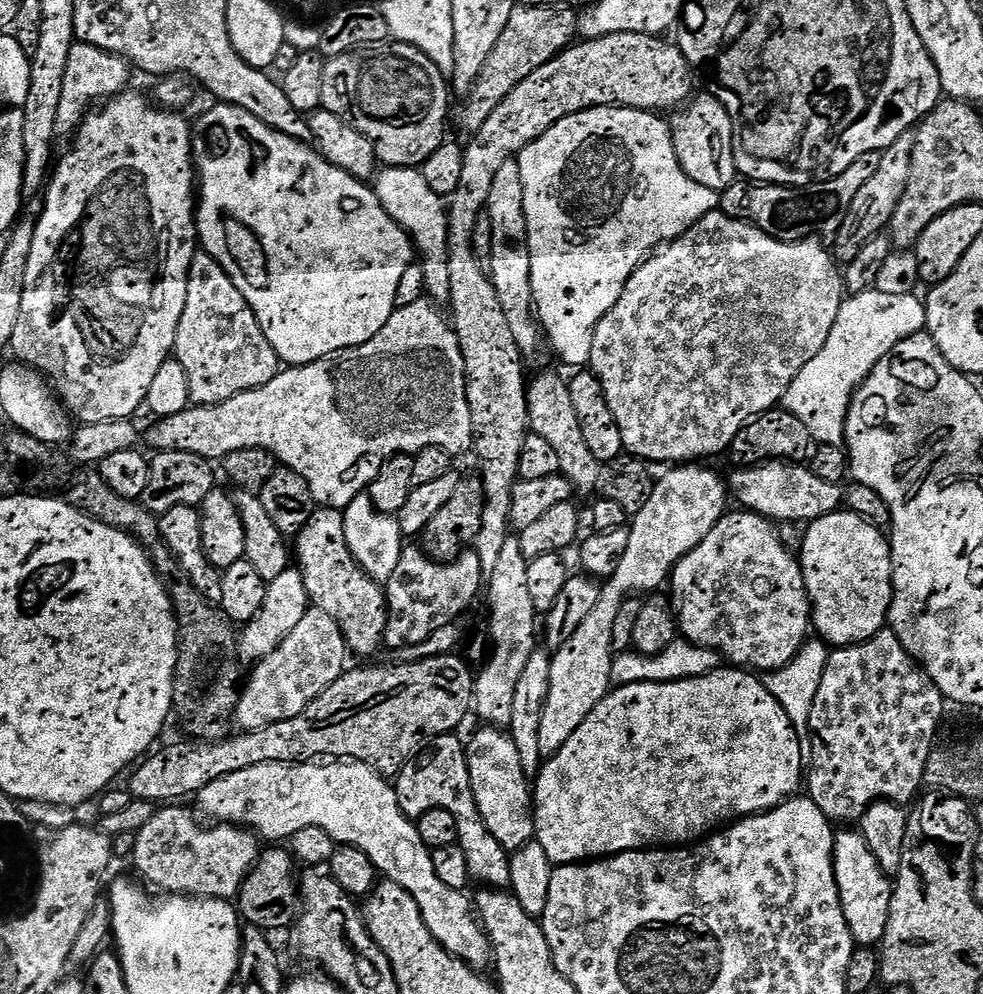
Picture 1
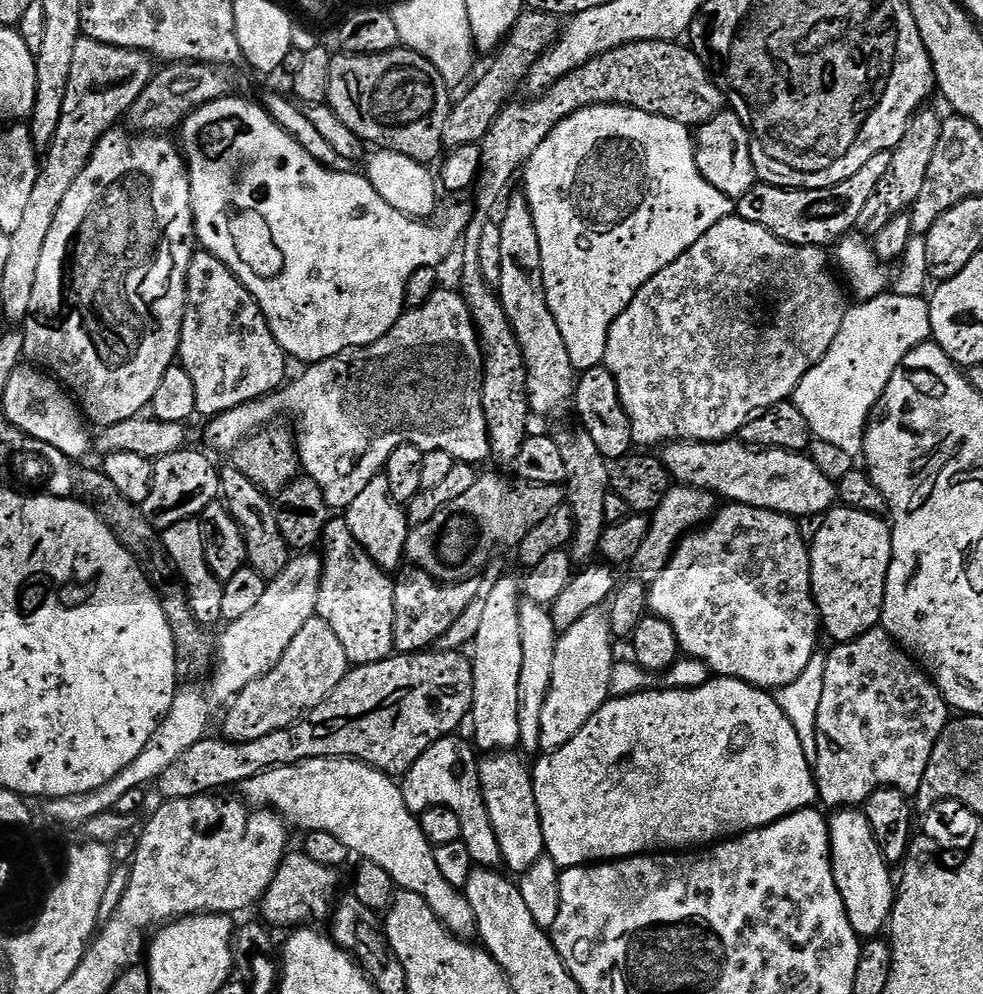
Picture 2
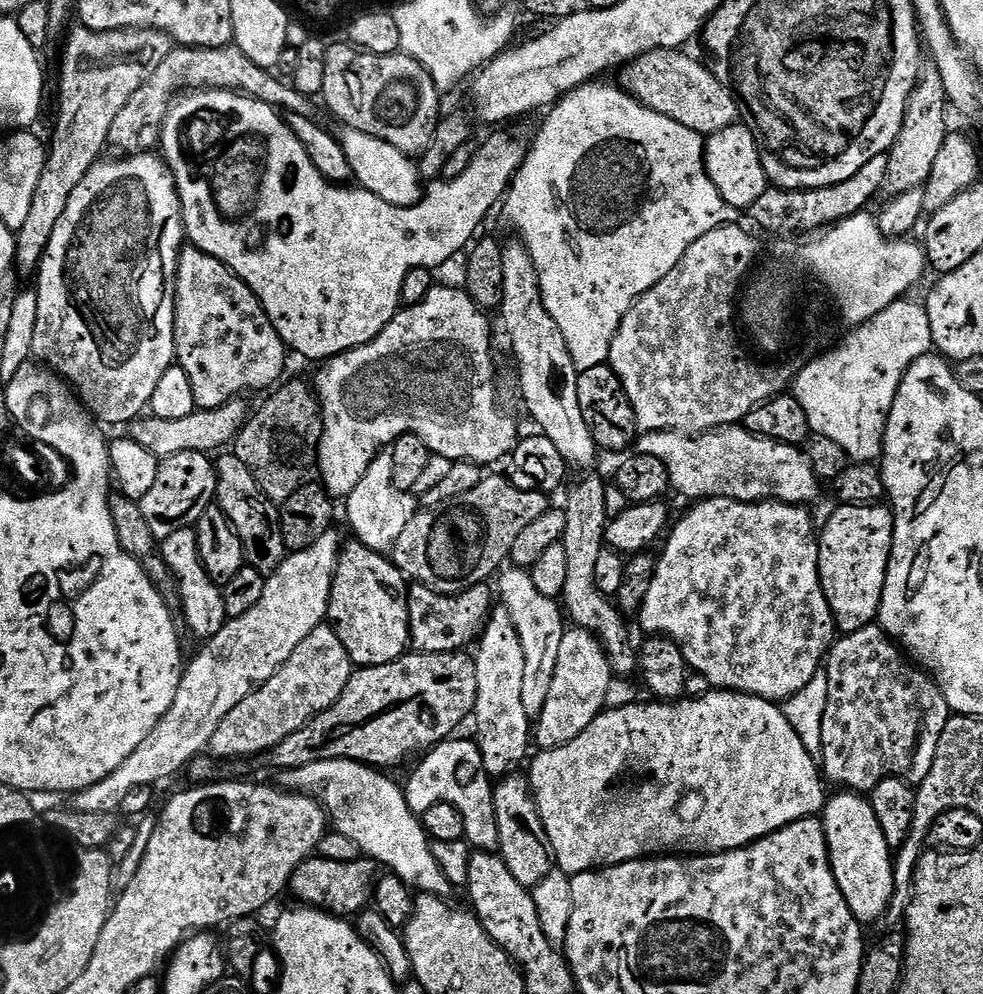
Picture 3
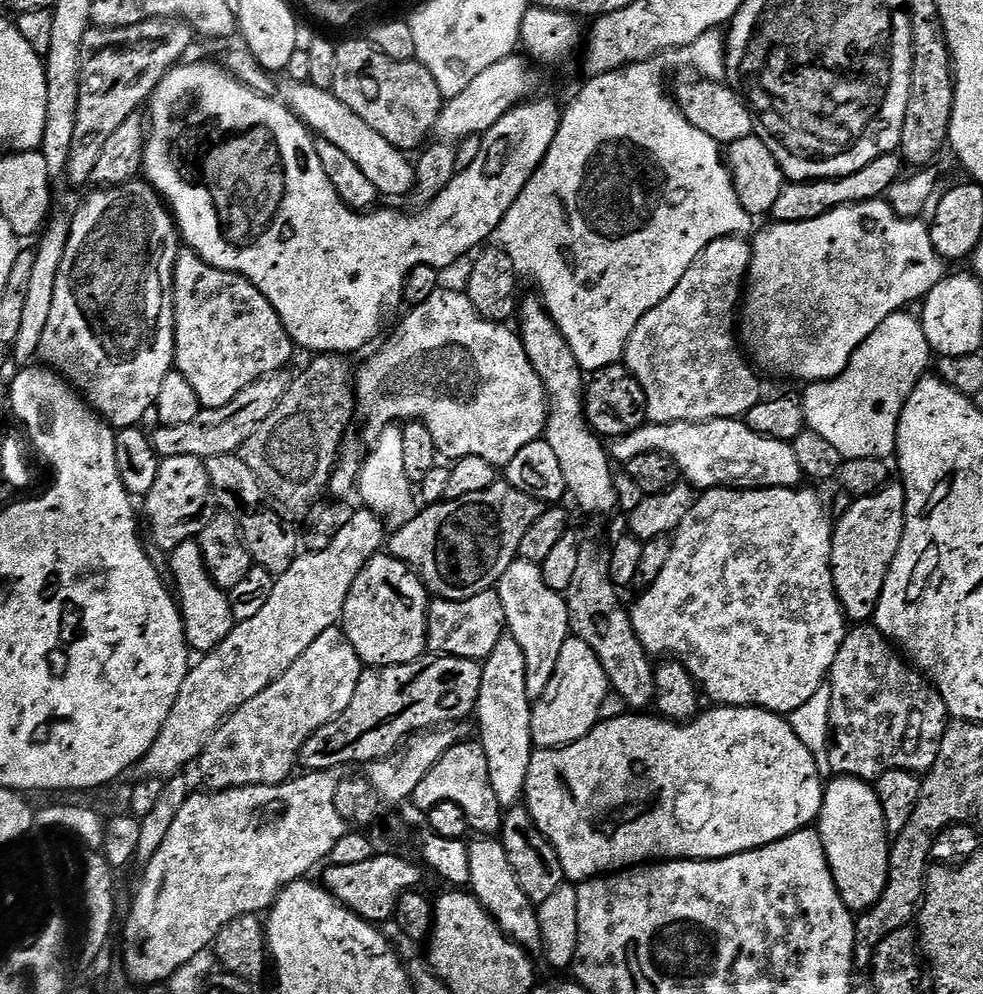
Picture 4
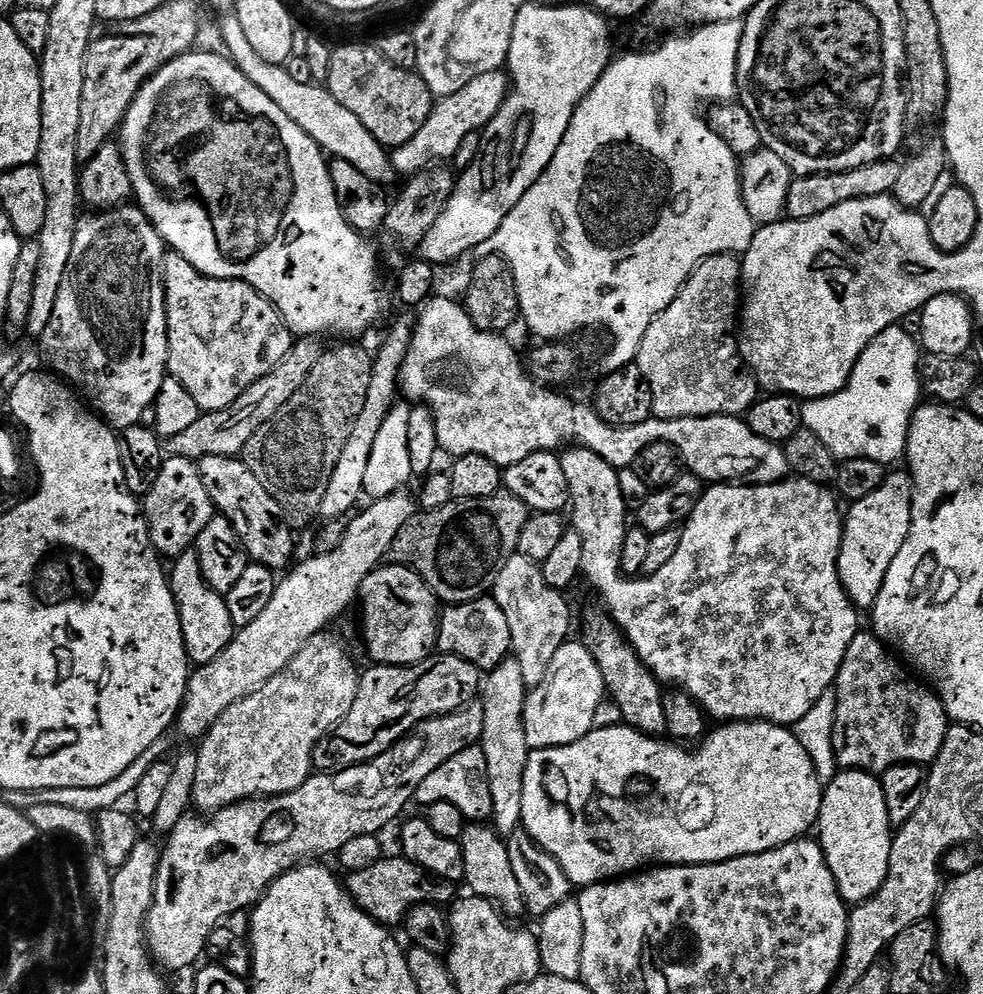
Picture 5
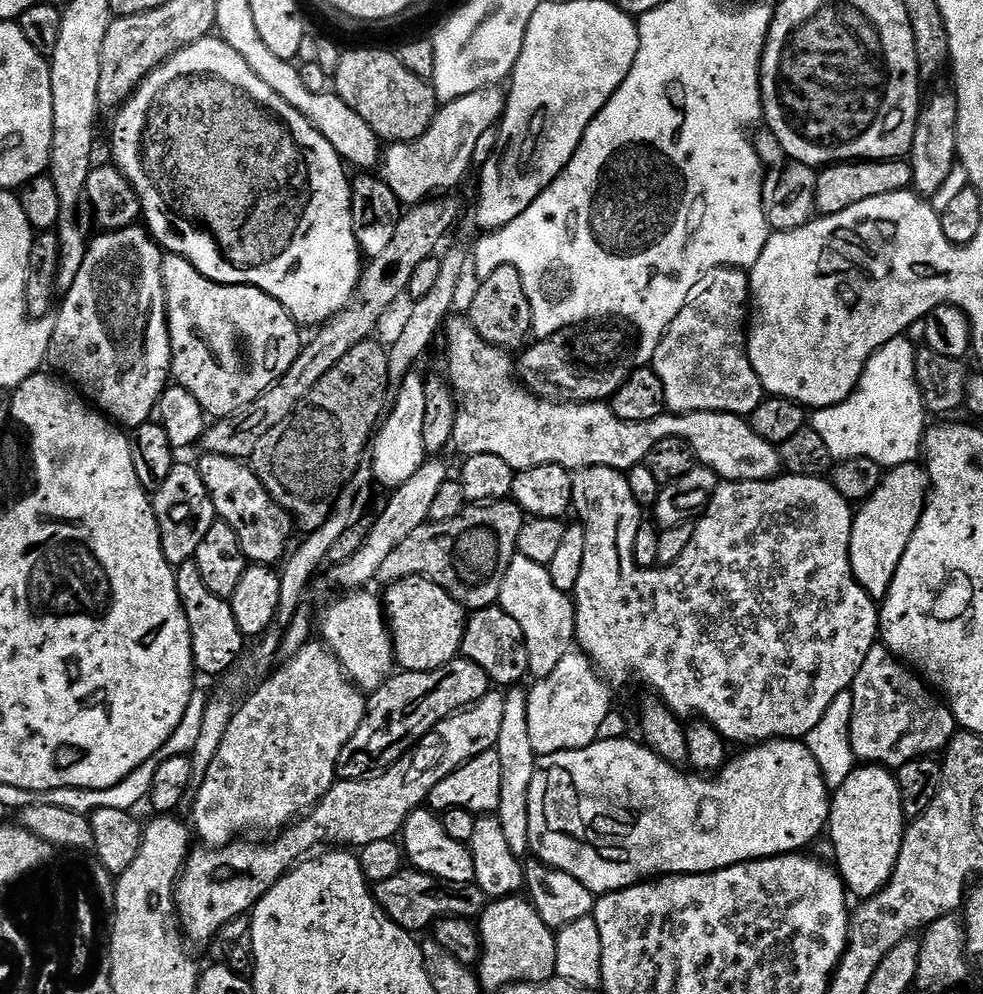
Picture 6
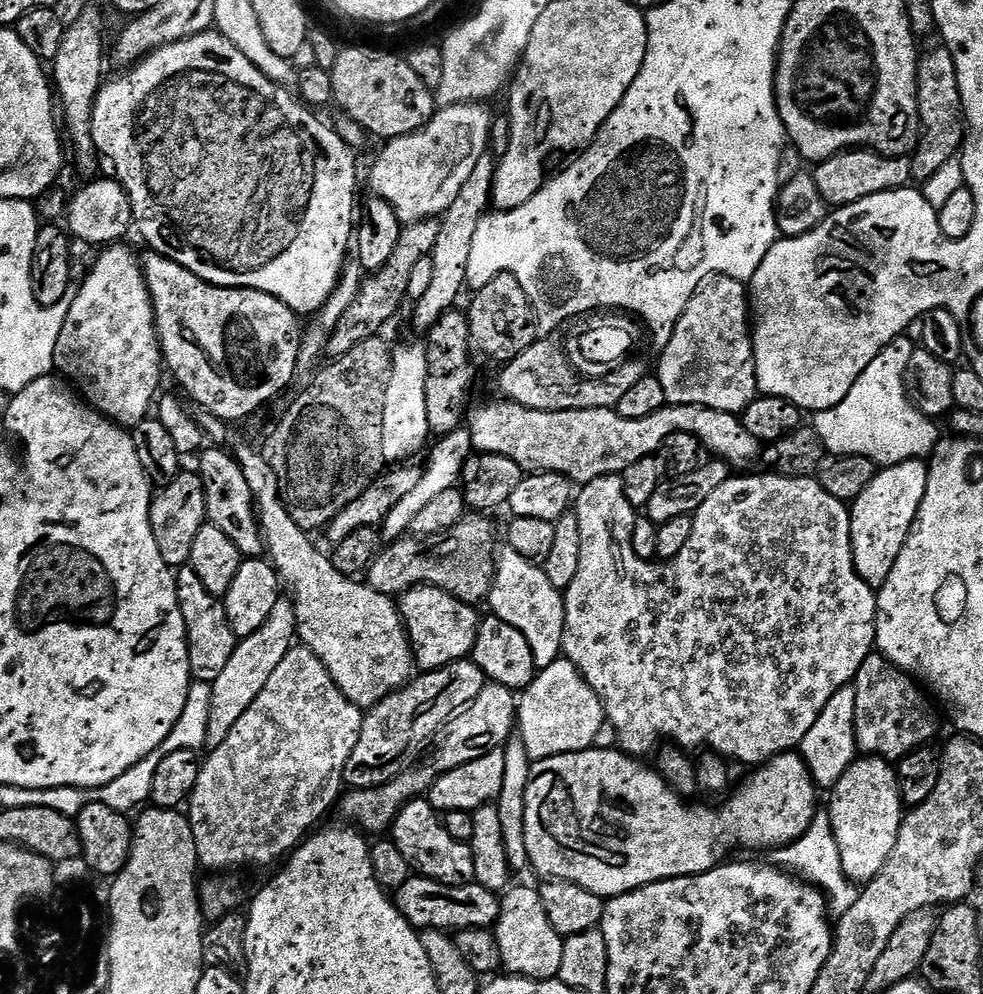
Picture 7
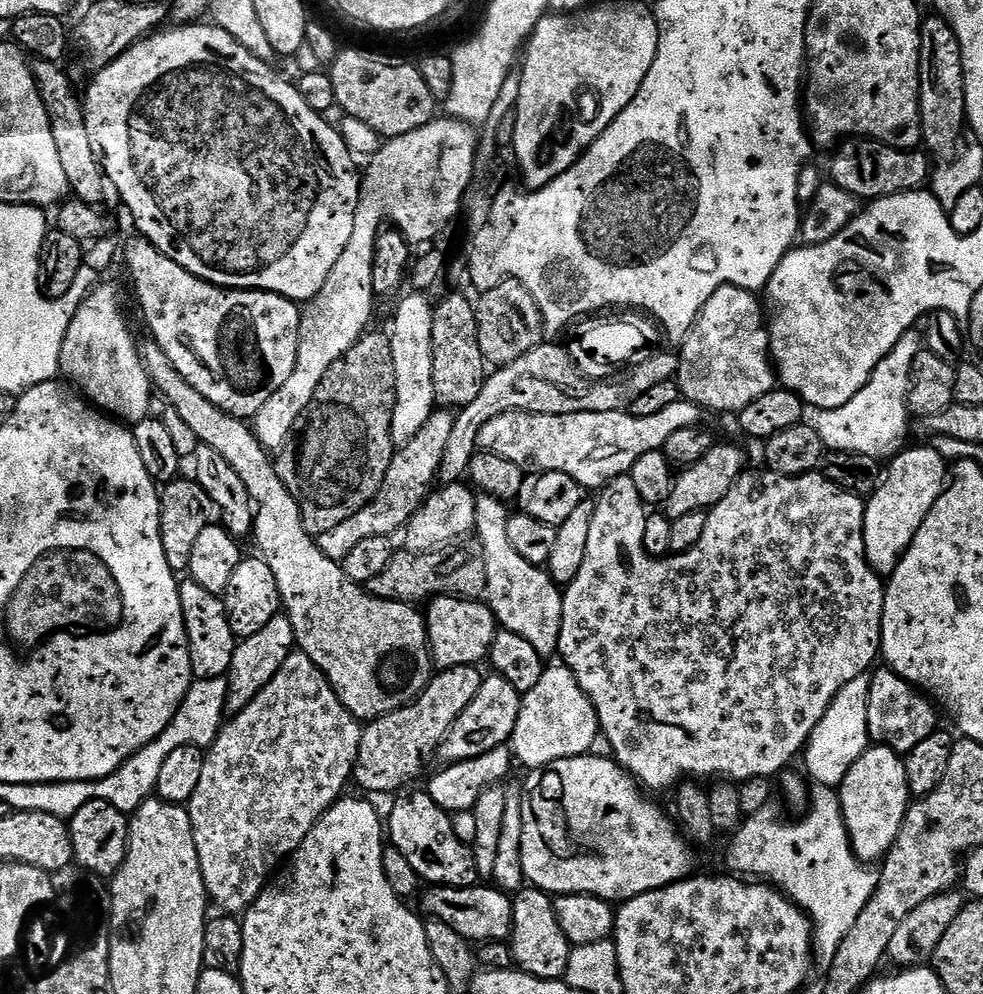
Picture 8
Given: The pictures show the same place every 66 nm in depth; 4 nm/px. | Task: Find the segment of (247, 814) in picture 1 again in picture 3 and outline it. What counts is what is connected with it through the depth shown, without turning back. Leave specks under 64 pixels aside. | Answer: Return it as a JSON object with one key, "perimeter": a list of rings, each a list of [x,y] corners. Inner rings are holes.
{"perimeter":[[[319,760],[301,768],[289,768],[279,775],[281,789],[318,798],[335,831],[350,838],[359,851],[377,865],[384,867],[385,864],[388,867],[385,869],[402,878],[409,888],[432,896],[453,895],[452,884],[434,858],[432,840],[424,831],[421,817],[410,810],[403,787],[387,780],[383,771],[356,760]]]}

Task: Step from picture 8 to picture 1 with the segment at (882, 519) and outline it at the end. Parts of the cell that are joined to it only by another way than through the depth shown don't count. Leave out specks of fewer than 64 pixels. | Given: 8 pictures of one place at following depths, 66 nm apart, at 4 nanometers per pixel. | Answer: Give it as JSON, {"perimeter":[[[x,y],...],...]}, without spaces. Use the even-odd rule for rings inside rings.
{"perimeter":[[[837,510],[826,514],[822,518],[811,521],[807,525],[808,528],[804,532],[804,545],[798,548],[798,559],[800,568],[804,571],[804,581],[806,582],[806,590],[808,591],[808,602],[812,605],[811,623],[818,631],[819,639],[827,642],[836,648],[846,648],[850,644],[861,644],[870,638],[874,638],[882,631],[885,631],[888,624],[888,611],[892,605],[892,546],[889,537],[885,535],[876,525],[871,524],[869,520],[851,510]]]}

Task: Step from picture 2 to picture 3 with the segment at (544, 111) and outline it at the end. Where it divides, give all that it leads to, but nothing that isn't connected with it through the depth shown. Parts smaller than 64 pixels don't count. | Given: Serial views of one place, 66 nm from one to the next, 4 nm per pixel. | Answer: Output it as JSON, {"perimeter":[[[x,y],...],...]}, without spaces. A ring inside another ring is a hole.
{"perimeter":[[[666,48],[646,53],[619,71],[621,74],[618,84],[648,109],[707,138],[739,121],[739,101],[725,81],[723,83],[712,71],[686,52]]]}

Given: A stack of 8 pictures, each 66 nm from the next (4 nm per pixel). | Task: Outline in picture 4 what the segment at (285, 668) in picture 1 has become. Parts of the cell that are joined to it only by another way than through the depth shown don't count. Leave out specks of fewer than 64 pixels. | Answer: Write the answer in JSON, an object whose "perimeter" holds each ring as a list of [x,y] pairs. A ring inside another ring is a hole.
{"perimeter":[[[337,626],[318,634],[318,638],[310,642],[306,654],[302,654],[302,658],[298,658],[298,662],[294,662],[286,674],[282,674],[269,688],[262,690],[262,694],[250,698],[250,702],[233,712],[208,739],[208,745],[204,747],[198,761],[198,768],[204,771],[204,780],[208,783],[205,785],[212,790],[223,790],[255,784],[283,784],[297,771],[298,757],[306,741],[322,726],[338,718],[346,706],[350,706],[350,698],[354,698],[358,690],[361,675],[360,659],[354,646],[350,646],[343,627]]]}

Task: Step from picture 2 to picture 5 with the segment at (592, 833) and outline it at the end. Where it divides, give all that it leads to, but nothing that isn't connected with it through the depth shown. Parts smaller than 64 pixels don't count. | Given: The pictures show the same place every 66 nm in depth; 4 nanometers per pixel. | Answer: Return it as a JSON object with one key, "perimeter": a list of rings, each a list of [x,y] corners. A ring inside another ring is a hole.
{"perimeter":[[[749,720],[747,722],[724,722],[719,726],[720,728],[716,728],[707,733],[699,741],[698,746],[700,748],[696,748],[693,752],[687,752],[686,747],[677,746],[675,743],[667,742],[668,744],[663,744],[663,739],[657,738],[655,735],[648,735],[644,732],[640,732],[639,729],[633,728],[628,724],[621,722],[615,724],[614,726],[610,726],[609,728],[593,728],[591,732],[587,732],[581,740],[578,742],[574,742],[573,744],[567,744],[566,746],[562,746],[561,748],[546,748],[543,749],[542,752],[542,770],[544,766],[544,779],[542,779],[542,785],[545,788],[545,798],[543,799],[543,803],[535,803],[537,809],[533,811],[532,821],[529,828],[526,829],[527,835],[531,837],[533,841],[536,842],[544,851],[548,852],[560,863],[561,870],[564,871],[565,875],[568,876],[571,883],[573,885],[578,886],[587,886],[589,884],[603,884],[610,880],[615,880],[617,878],[623,878],[629,874],[639,873],[641,870],[651,869],[653,866],[687,866],[690,864],[721,864],[722,862],[726,862],[727,860],[733,860],[734,858],[738,858],[739,856],[749,856],[750,854],[762,854],[763,852],[769,852],[770,850],[774,850],[778,846],[782,846],[783,844],[789,844],[790,842],[794,842],[795,840],[807,837],[809,835],[808,832],[817,827],[818,821],[820,819],[820,810],[821,804],[824,802],[824,784],[821,780],[820,776],[816,773],[816,766],[812,761],[810,754],[804,748],[802,742],[796,736],[795,731],[791,727],[785,726],[783,724],[769,724],[767,720]]]}

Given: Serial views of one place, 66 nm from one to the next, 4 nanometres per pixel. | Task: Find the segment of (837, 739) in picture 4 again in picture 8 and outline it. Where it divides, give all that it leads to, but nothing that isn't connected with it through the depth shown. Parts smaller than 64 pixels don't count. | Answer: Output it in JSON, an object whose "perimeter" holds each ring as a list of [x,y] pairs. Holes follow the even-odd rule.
{"perimeter":[[[873,671],[870,676],[869,738],[873,745],[893,748],[895,752],[906,754],[914,750],[918,742],[926,742],[926,738],[937,731],[937,709],[925,693],[906,683],[896,672],[883,671]]]}

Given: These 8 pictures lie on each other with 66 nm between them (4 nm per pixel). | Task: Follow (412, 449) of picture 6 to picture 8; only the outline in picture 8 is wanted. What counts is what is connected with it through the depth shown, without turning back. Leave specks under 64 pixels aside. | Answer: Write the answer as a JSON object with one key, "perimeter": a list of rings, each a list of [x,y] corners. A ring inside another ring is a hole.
{"perimeter":[[[412,292],[405,295],[396,305],[396,314],[389,336],[395,368],[395,412],[391,416],[391,436],[393,443],[406,444],[420,427],[424,426],[436,408],[433,375],[433,316],[432,302],[423,293]]]}

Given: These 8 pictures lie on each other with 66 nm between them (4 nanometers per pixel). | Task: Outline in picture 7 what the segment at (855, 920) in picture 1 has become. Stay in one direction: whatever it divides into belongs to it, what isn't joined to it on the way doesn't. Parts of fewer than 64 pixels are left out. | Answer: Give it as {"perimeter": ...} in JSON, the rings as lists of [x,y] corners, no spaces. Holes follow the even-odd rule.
{"perimeter":[[[871,754],[857,758],[837,781],[832,794],[833,804],[830,819],[832,831],[835,833],[836,841],[840,846],[844,872],[856,882],[873,880],[882,870],[882,866],[886,866],[906,815],[906,805],[904,795],[900,792],[900,777],[897,769],[887,759]]]}

